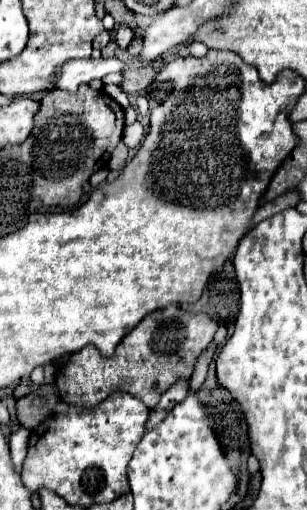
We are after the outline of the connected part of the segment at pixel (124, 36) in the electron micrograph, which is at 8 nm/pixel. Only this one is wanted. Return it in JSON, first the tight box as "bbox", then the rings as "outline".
{"bbox":[116,24,134,49],"outline":[[[118,24],[116,26],[116,44],[121,48],[126,49],[132,42],[134,37],[134,32],[132,29]]]}

